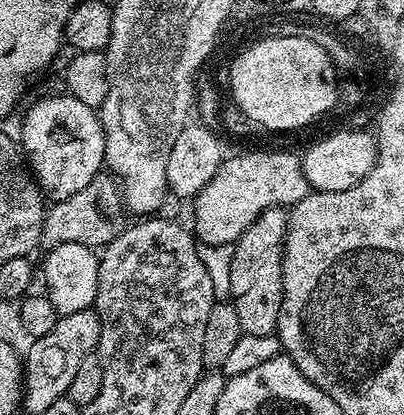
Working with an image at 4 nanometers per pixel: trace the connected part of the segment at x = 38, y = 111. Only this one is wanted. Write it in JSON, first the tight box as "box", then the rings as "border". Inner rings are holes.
{"box":[18,94,105,201],"border":[[[67,94],[48,96],[38,101],[25,114],[18,140],[27,167],[40,185],[41,193],[53,201],[65,200],[70,198],[70,194],[78,194],[78,190],[97,179],[99,172],[96,171],[105,167],[104,131],[100,126],[97,109]]]}

